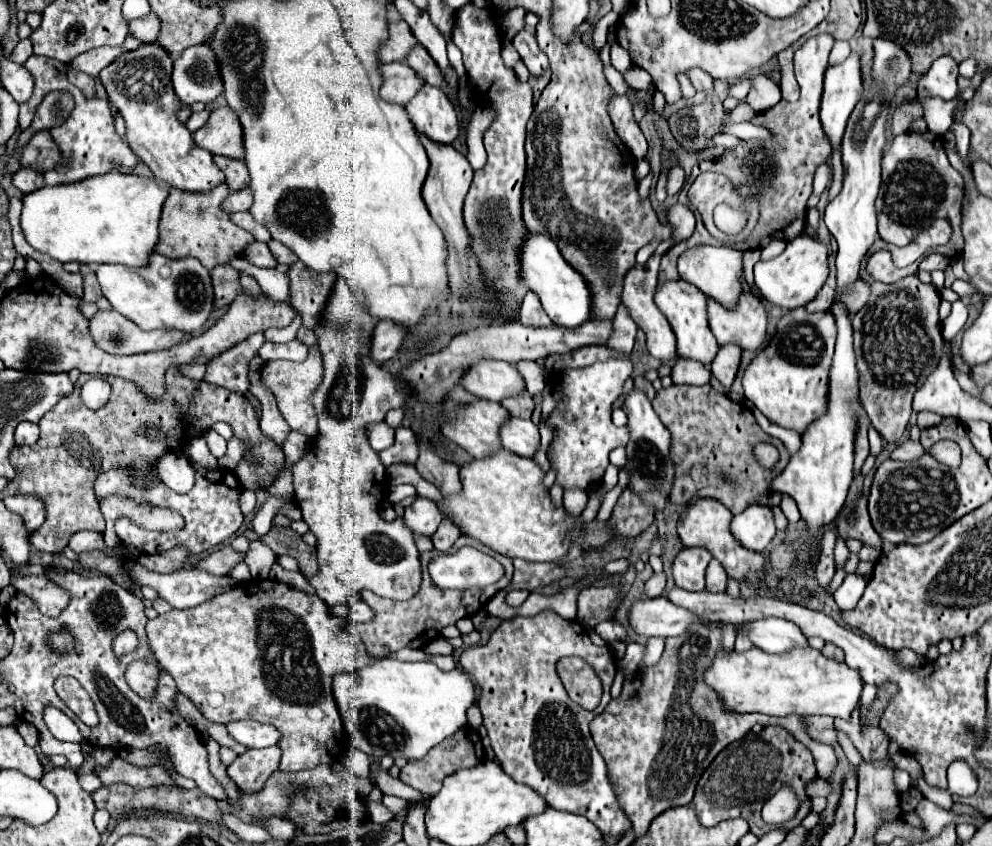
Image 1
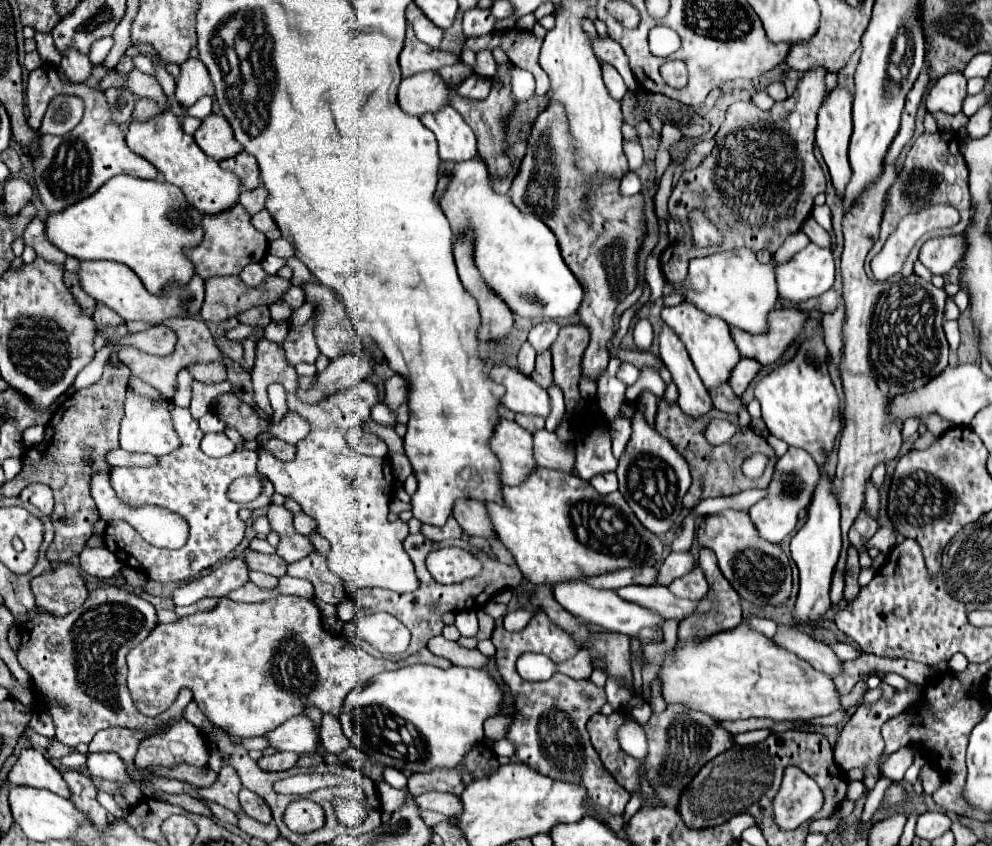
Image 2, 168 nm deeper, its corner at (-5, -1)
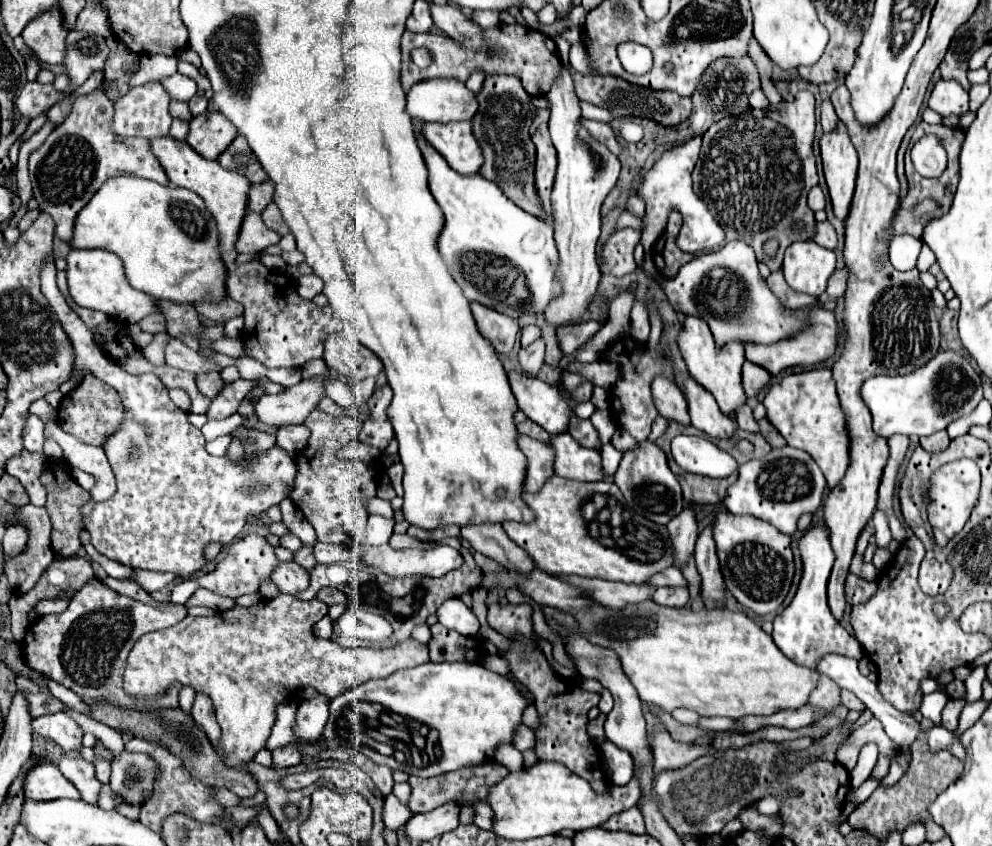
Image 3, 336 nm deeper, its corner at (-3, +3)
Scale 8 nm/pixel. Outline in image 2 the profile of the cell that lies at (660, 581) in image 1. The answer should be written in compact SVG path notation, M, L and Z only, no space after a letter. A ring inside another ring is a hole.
M672 552L664 560L664 564L658 572L658 584L668 586L672 580L676 580L676 578L684 576L686 572L690 572L694 566L696 566L696 560L690 556L690 552L680 552L680 554Z

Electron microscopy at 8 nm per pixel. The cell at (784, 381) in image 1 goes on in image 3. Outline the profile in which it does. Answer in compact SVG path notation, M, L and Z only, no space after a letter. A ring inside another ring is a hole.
M814 368L800 374L788 374L768 388L764 406L770 424L786 438L788 446L808 452L824 472L828 490L836 488L850 466L850 436L832 372L828 368Z

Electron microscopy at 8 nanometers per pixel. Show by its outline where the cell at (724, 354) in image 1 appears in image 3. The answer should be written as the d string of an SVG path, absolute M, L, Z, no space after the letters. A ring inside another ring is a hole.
M746 362L744 368L742 368L742 384L744 384L744 390L746 390L746 396L752 398L752 396L758 396L758 392L770 382L772 374L764 368L760 368L758 364L752 364L752 362Z

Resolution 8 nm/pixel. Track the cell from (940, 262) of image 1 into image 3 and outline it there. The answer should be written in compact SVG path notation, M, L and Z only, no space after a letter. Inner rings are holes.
M924 244L924 246L922 246L922 252L920 252L920 256L918 256L918 270L924 272L924 270L928 270L934 262L936 262L934 252Z

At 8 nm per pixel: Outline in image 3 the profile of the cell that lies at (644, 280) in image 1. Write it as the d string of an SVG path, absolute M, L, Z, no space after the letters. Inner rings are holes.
M688 378L686 380L686 400L688 412L692 418L692 426L706 432L712 438L732 438L736 432L736 424L716 408L716 400L710 392L700 390L700 386Z

